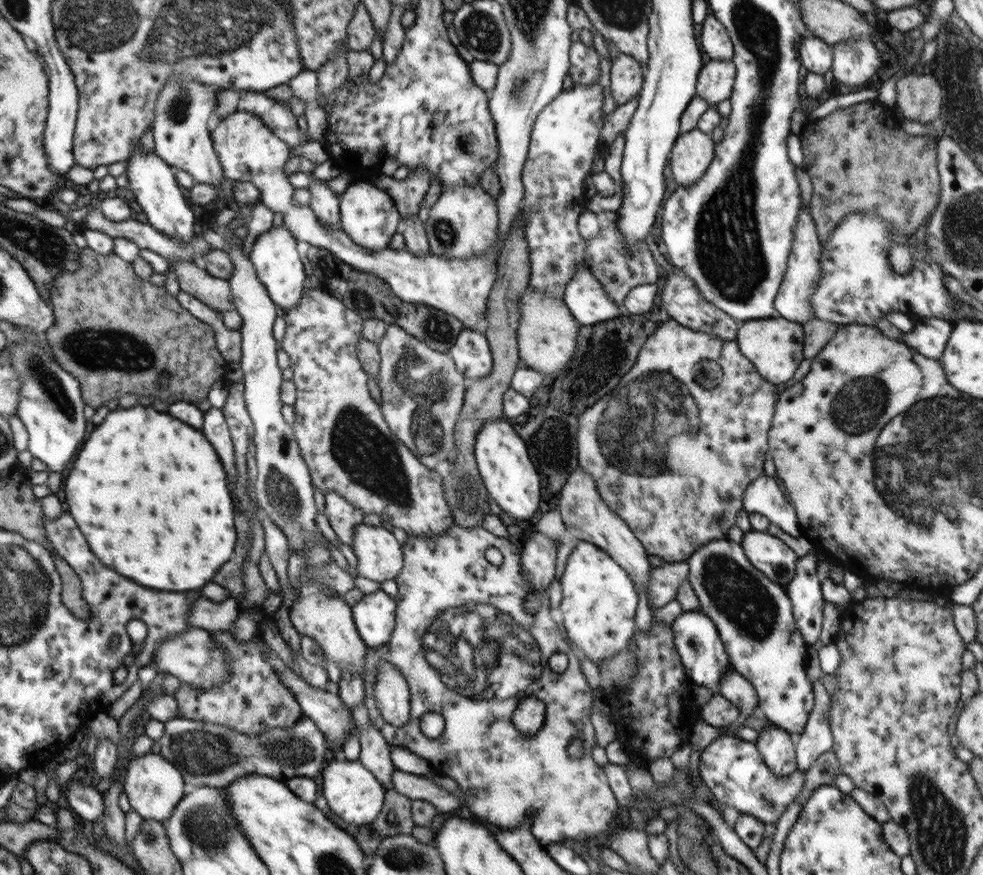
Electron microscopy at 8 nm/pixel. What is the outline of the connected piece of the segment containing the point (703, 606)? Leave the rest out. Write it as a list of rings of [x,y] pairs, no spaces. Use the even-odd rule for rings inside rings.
[[[728,538],[708,542],[691,554],[687,563],[689,583],[700,601],[699,611],[714,621],[728,653],[730,666],[752,683],[758,695],[759,708],[772,724],[789,733],[801,734],[814,708],[815,694],[813,683],[809,681],[806,672],[809,645],[797,629],[785,587],[772,582],[772,579],[760,572],[747,559],[741,544]]]

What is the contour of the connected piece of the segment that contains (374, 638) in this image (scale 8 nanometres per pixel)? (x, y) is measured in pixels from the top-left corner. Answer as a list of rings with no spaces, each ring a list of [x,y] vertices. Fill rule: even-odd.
[[[382,590],[365,595],[352,608],[358,634],[368,647],[380,648],[390,642],[396,624],[395,611],[394,594]]]

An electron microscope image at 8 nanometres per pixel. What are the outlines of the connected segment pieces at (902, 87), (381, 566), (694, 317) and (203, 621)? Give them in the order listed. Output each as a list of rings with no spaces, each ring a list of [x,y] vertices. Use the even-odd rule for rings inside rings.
[[[911,72],[897,81],[896,90],[896,105],[906,119],[936,123],[943,107],[943,90],[936,78]]]
[[[364,522],[354,529],[351,548],[358,557],[356,569],[364,578],[383,583],[399,576],[403,567],[403,551],[400,544],[382,526],[374,527]]]
[[[676,269],[670,274],[666,288],[662,292],[662,304],[666,308],[666,312],[680,322],[682,326],[688,326],[690,330],[696,332],[706,332],[706,334],[714,334],[725,341],[736,341],[737,332],[741,322],[736,322],[734,318],[728,316],[723,310],[716,308],[711,302],[700,296],[698,288],[694,286],[694,281],[690,280],[681,270]]]
[[[202,597],[192,604],[192,610],[187,616],[187,623],[190,628],[201,628],[207,631],[230,631],[232,633],[239,612],[238,603],[234,598],[214,603]]]

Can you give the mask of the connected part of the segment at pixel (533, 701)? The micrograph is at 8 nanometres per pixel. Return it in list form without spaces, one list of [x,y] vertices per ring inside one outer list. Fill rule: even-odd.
[[[530,695],[512,713],[512,724],[522,736],[533,736],[544,724],[545,711],[544,703],[536,695]]]

